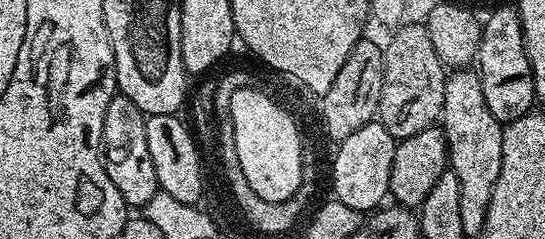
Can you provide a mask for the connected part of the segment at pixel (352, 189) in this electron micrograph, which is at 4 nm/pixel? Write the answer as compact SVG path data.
M372 120L366 127L358 127L354 135L335 146L336 158L332 161L332 189L335 200L361 211L375 210L385 204L389 196L390 167L394 167L394 151L398 141L386 131L379 120Z

